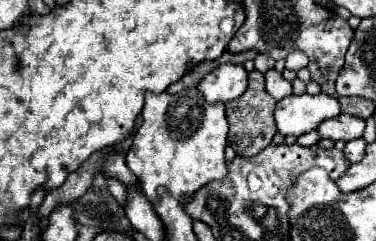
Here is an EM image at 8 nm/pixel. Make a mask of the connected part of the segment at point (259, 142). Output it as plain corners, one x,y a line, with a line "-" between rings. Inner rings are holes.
259,70
249,72
249,86
247,90
237,98
225,104
225,114
229,122
229,146
239,154
239,156
255,156
259,150
271,144
271,138
275,136
275,120
273,120
273,110
275,110
277,100
271,98
265,90
265,80

